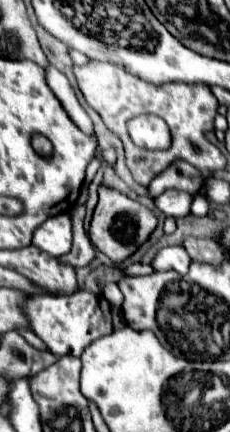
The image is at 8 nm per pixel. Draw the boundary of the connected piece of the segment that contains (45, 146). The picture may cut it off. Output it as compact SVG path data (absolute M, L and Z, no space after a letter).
M35 134L35 136L31 136L33 140L31 140L31 144L33 144L33 150L39 154L39 156L43 156L43 158L49 158L51 154L53 154L53 146L51 146L51 142L45 138L45 136L41 136L41 134Z

